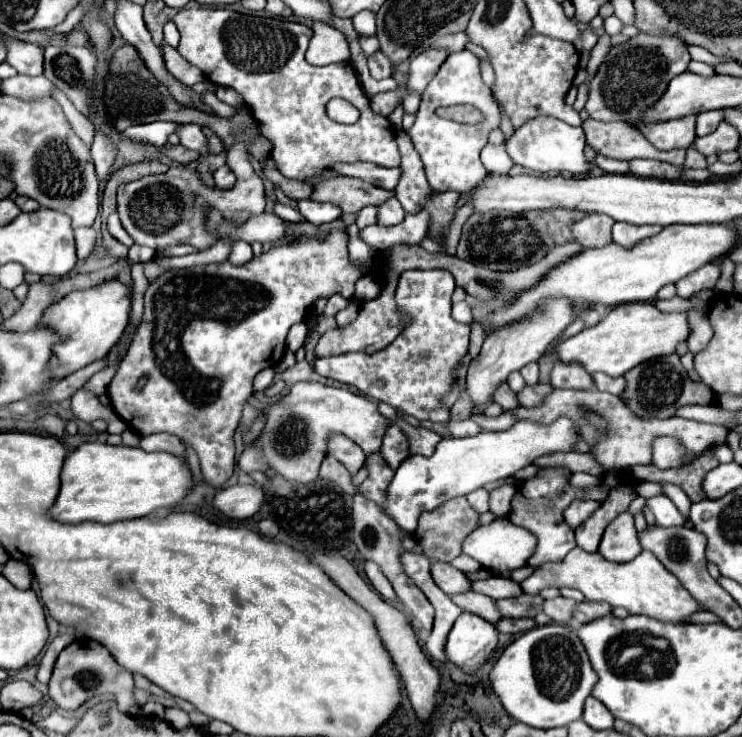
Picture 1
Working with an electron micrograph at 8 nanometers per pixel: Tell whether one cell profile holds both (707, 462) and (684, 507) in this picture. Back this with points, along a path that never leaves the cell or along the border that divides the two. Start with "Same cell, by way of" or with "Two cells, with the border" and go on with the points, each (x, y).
Two cells, with the border (659, 483), (672, 483), (673, 485), (679, 486), (688, 495), (688, 498), (690, 498), (690, 500), (693, 503)

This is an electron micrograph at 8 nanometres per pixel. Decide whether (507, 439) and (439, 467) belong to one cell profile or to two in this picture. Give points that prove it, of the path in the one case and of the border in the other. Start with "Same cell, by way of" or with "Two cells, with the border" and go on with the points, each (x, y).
Same cell, by way of (475, 461)

